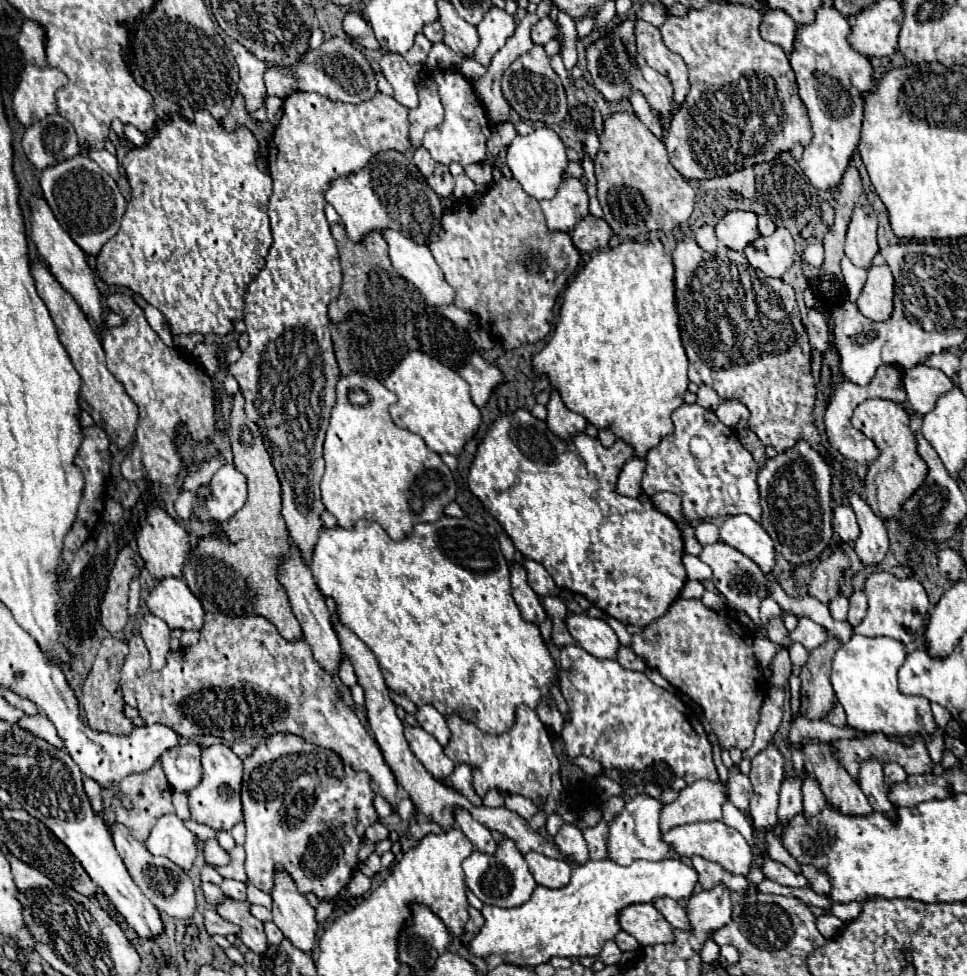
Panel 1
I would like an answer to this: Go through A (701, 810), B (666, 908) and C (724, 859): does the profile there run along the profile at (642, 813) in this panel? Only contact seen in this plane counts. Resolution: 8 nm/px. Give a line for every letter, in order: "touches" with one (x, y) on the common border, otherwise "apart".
A: touches (659, 820)
B: apart
C: touches (666, 842)

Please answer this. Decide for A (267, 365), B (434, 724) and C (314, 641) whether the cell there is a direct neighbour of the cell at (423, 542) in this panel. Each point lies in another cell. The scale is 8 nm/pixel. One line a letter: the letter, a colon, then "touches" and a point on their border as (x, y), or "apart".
A: touches (313, 546)
B: touches (433, 707)
C: touches (316, 582)

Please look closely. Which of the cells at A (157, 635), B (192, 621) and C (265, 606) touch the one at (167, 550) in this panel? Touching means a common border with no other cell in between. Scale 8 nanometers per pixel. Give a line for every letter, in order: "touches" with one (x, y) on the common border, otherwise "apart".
A: apart
B: touches (171, 576)
C: touches (185, 560)

